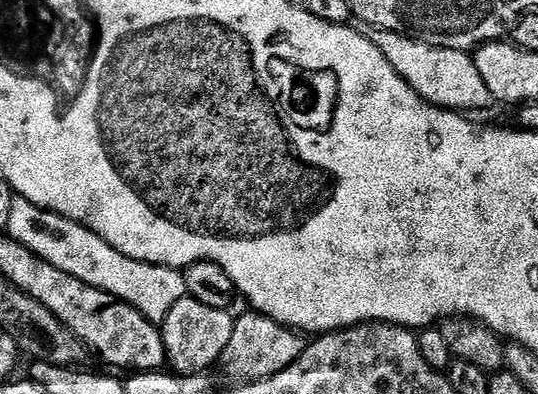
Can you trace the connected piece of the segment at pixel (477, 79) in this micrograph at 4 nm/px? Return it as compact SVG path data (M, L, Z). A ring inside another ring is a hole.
M359 23L357 30L361 33L361 37L365 37L365 41L381 49L385 61L393 65L396 73L415 90L424 103L431 103L434 107L445 107L448 111L460 113L483 111L487 106L492 106L489 85L485 85L481 73L477 73L474 54L425 45L401 33L383 31L377 25L368 23Z

